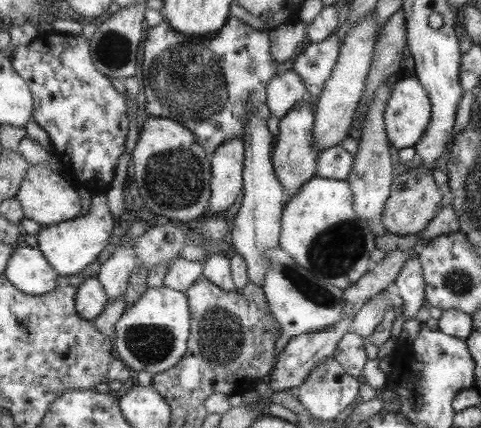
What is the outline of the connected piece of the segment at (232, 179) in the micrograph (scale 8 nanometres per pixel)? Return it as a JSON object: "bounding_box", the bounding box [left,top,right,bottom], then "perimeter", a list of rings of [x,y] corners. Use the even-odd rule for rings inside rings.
{"bounding_box":[209,140,245,214],"perimeter":[[[228,140],[211,159],[213,166],[213,193],[209,210],[223,214],[245,193],[245,141]]]}

